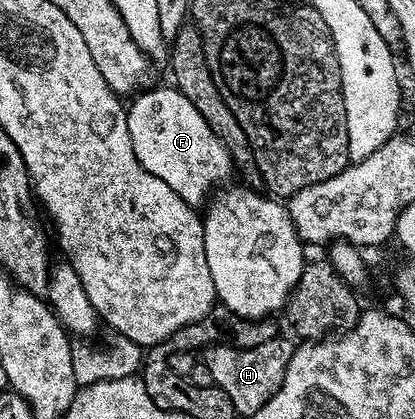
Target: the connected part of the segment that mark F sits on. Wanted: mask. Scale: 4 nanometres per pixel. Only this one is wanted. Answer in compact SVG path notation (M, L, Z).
M168 86L161 90L148 90L145 94L137 93L131 99L132 106L130 102L127 107L134 156L138 156L146 172L170 184L186 204L200 208L217 187L229 181L228 173L234 170L232 157L222 140L210 132L210 124L202 120L198 108L194 108L180 90Z

